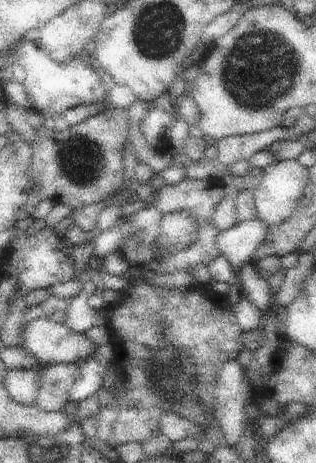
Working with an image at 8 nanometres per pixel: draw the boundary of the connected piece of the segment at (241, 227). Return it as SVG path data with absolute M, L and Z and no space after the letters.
M255 218L237 222L233 228L219 232L215 240L217 252L229 262L233 270L239 270L245 264L251 264L251 256L263 244L267 230L267 224Z

